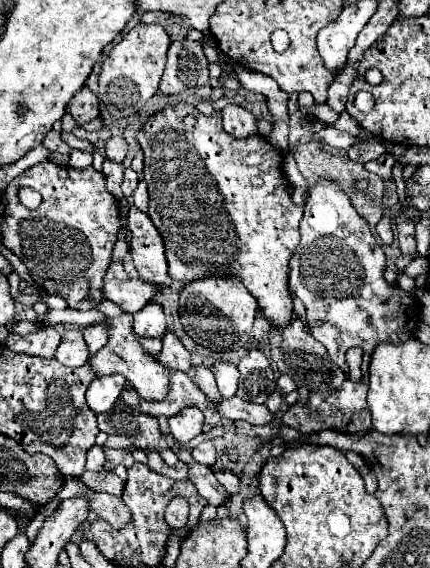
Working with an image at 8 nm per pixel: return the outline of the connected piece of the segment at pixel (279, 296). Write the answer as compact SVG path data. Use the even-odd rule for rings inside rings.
M178 101L174 105L166 105L164 109L158 109L156 113L152 113L148 117L148 121L144 123L142 131L138 133L138 143L144 151L144 181L148 183L148 193L150 193L150 207L148 207L148 215L152 219L152 223L158 227L164 245L166 245L166 259L168 259L168 273L174 281L194 281L194 279L204 279L204 277L212 277L212 275L236 275L238 279L242 279L244 287L256 297L258 307L264 311L266 319L270 321L272 327L286 327L292 319L292 297L290 297L290 289L288 289L288 261L292 257L292 253L296 251L298 243L300 243L300 231L298 231L298 223L304 215L304 207L298 207L290 201L290 195L286 191L286 177L282 173L282 155L270 145L270 141L266 137L248 137L248 139L234 139L232 135L228 135L222 129L222 115L216 111L210 117L202 115L196 111L196 107L192 107L190 103ZM186 117L194 117L194 125L188 127L186 125Z

